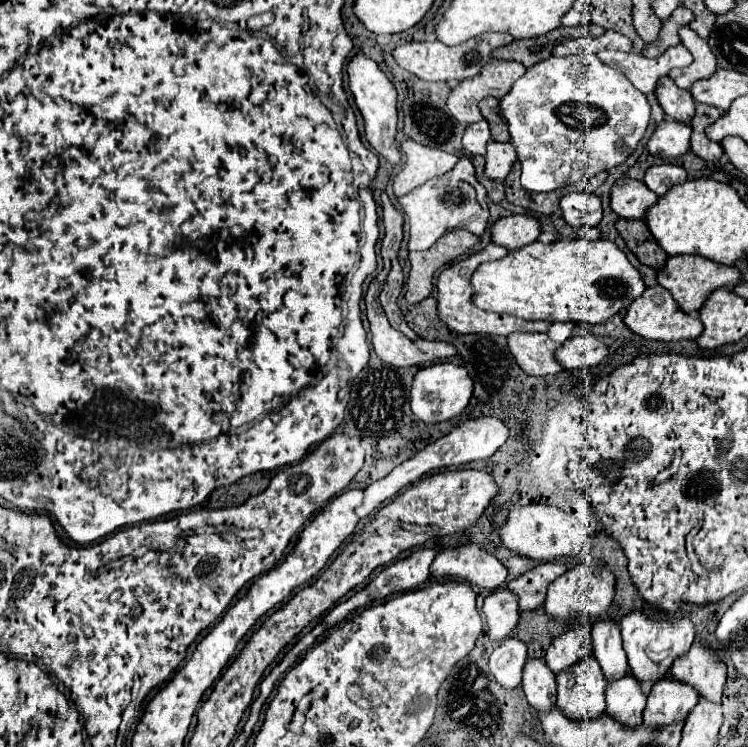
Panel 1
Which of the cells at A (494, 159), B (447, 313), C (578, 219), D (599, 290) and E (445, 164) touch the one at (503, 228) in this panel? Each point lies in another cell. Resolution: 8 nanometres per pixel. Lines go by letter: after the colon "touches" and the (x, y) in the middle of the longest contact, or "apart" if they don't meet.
A: apart
B: touches (500, 245)
C: apart
D: touches (523, 246)
E: apart

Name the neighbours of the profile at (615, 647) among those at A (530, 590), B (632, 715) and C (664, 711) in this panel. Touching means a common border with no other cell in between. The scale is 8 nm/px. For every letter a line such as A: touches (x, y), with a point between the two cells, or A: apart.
A: apart
B: touches (620, 677)
C: apart

